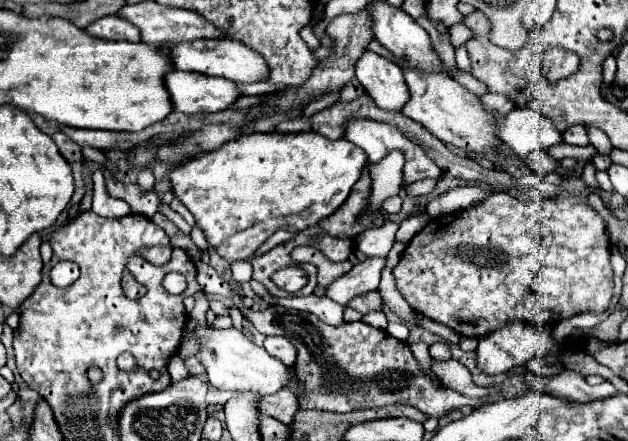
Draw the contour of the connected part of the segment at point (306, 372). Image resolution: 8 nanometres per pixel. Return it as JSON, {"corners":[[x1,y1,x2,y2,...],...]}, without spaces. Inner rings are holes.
{"corners":[[269,304,261,306,261,310,245,310,245,316,249,316,251,324,265,336,269,334,285,336,297,348,295,374,297,378,301,378,301,386,305,390,305,394,301,394,299,398,301,410,317,408,317,410,329,410,329,412,353,412,353,410,365,410,365,408,375,408,375,406,409,404,429,416,443,418,461,406,473,406,471,398,443,384,435,384,435,380,421,368,421,364,413,356,407,342,401,342,389,336,385,330,377,330,365,322,345,322,341,326,329,326,309,312,299,312,299,310,291,310,283,306,269,306]]}

